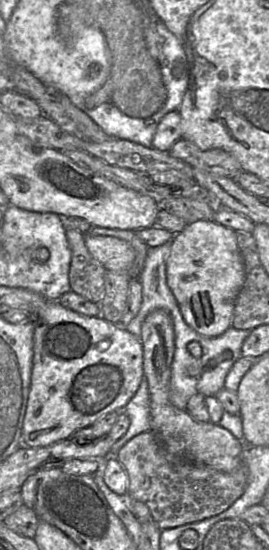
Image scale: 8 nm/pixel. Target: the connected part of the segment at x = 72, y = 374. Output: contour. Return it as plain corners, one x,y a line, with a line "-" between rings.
47,301
45,306
35,315
31,315
34,323
33,335
33,361
30,381
30,390
27,401
26,412
23,420
21,446
20,447
43,447
56,442
70,439
78,429
84,428
96,422
105,414
114,410
124,410
127,403
137,392
144,377
143,370
143,347
140,337
133,335
124,327
111,323
100,316
85,316
72,311
58,301

